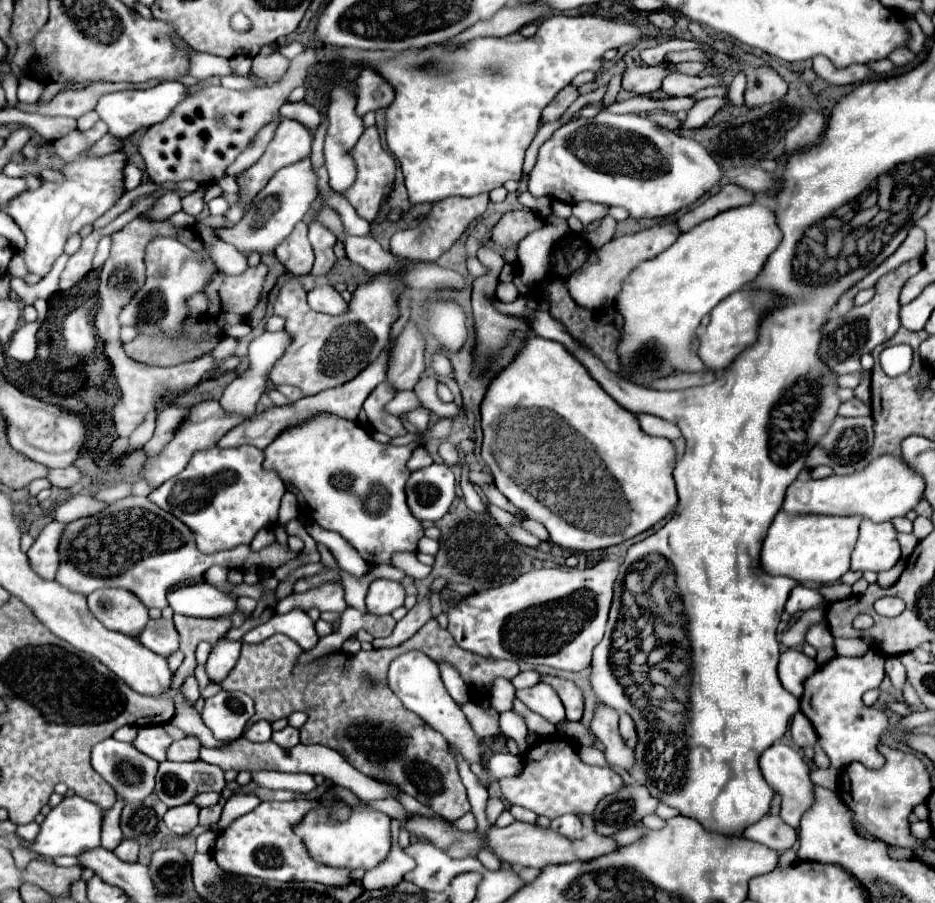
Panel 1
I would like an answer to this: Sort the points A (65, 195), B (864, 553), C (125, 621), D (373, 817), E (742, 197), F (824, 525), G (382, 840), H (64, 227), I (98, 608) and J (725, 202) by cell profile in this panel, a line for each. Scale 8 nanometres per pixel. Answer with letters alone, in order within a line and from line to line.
A H
B
C I
D G
E J
F

